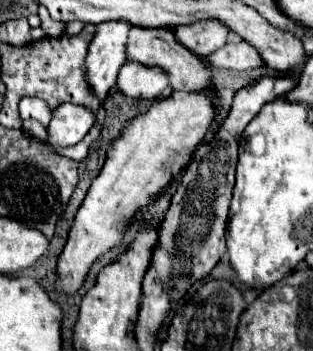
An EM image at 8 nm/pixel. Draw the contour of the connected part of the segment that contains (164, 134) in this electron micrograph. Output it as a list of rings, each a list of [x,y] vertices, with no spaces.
[[[176,91],[168,99],[154,101],[154,105],[146,113],[136,115],[136,119],[132,119],[124,127],[124,131],[108,147],[106,163],[100,169],[98,177],[92,181],[76,217],[74,217],[74,223],[72,223],[70,233],[68,233],[68,243],[58,257],[58,269],[56,269],[58,271],[58,277],[56,277],[56,289],[58,291],[74,293],[82,287],[90,265],[102,253],[110,251],[112,247],[116,247],[122,241],[122,237],[126,233],[126,227],[130,223],[130,217],[134,217],[134,213],[142,205],[150,205],[170,185],[174,175],[178,175],[180,169],[190,161],[192,151],[204,139],[204,135],[206,135],[210,123],[214,121],[214,117],[216,117],[216,111],[212,107],[210,91],[202,91],[202,93],[178,93]]]

